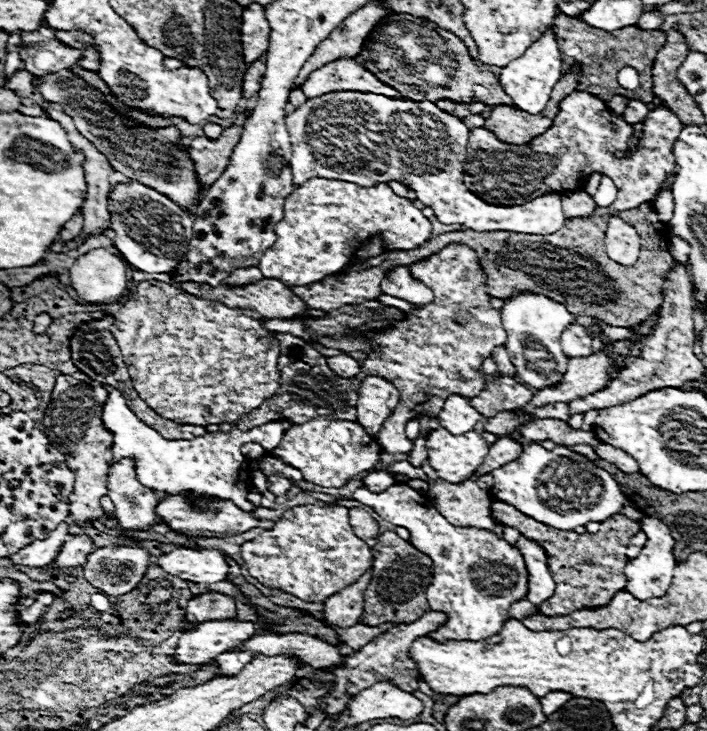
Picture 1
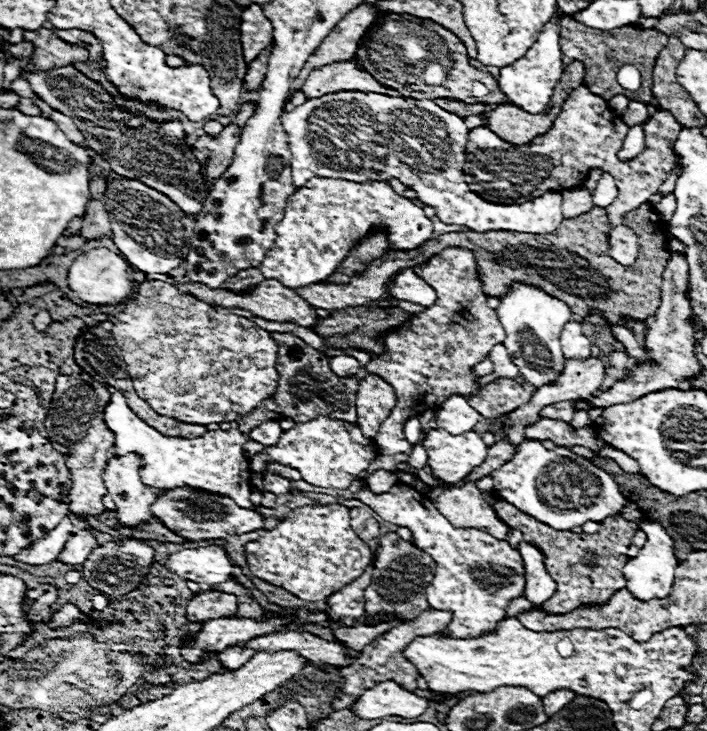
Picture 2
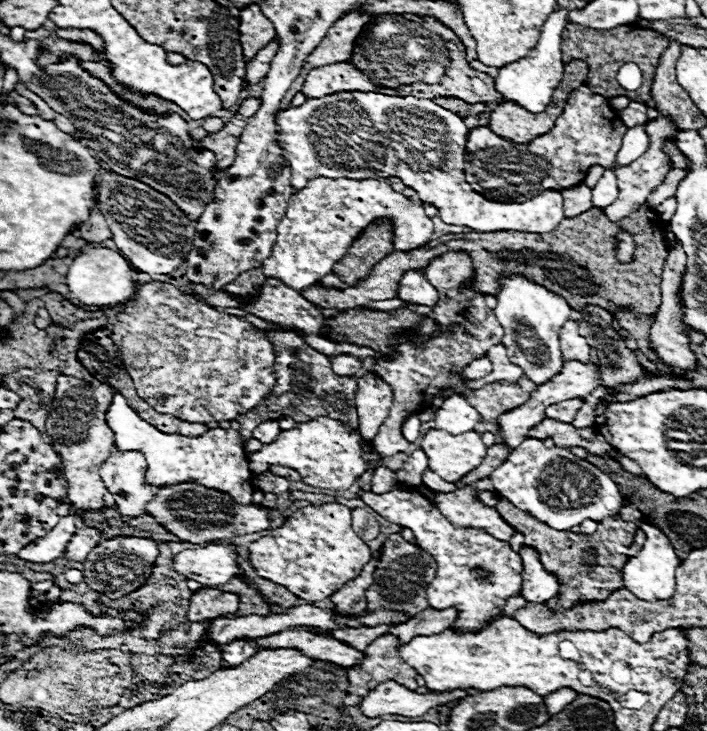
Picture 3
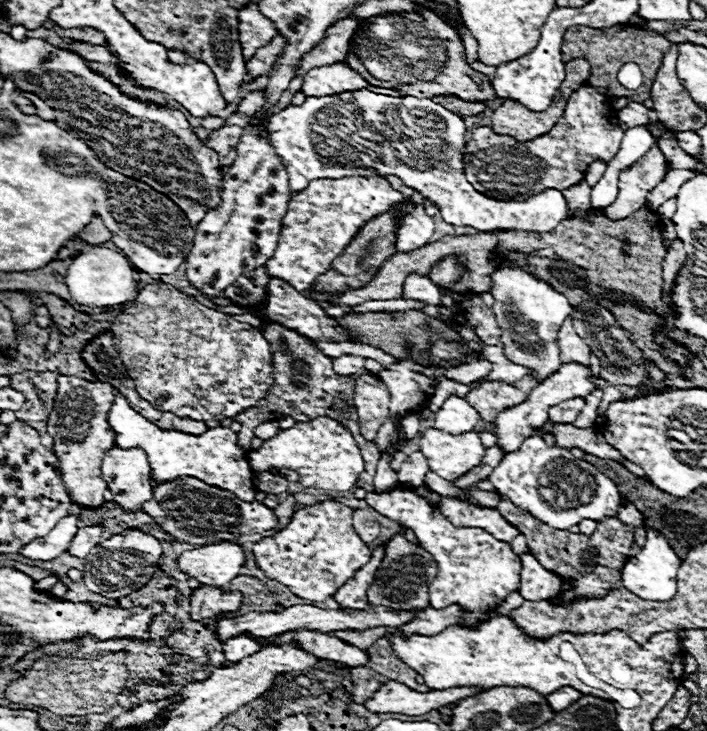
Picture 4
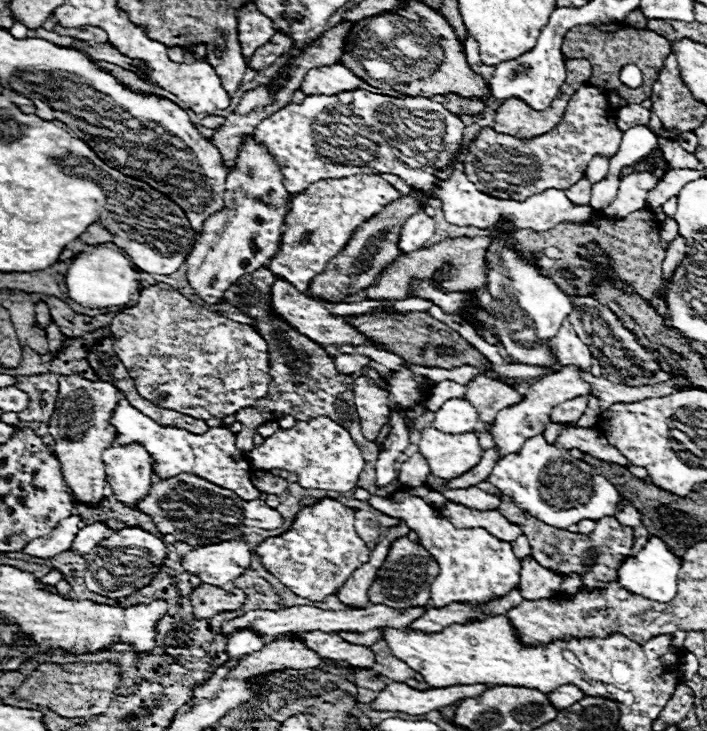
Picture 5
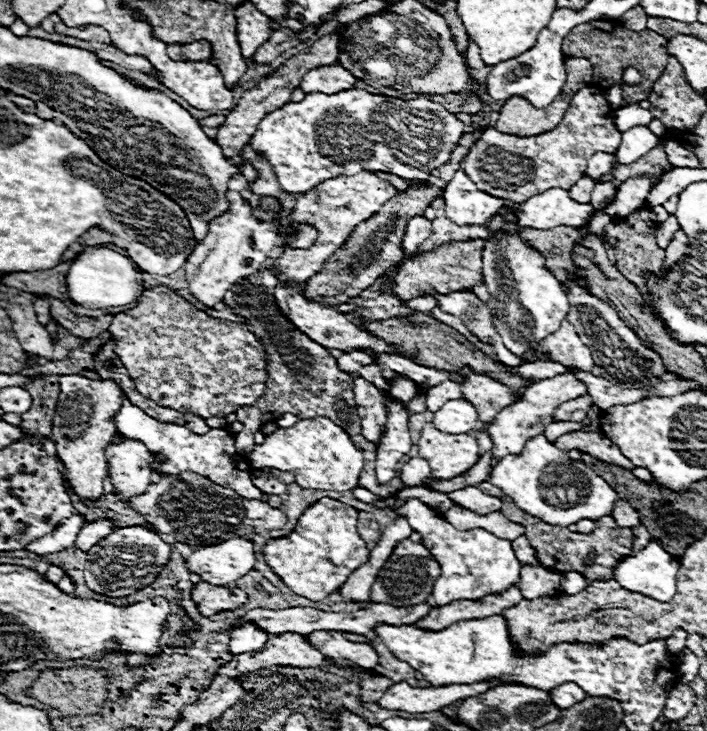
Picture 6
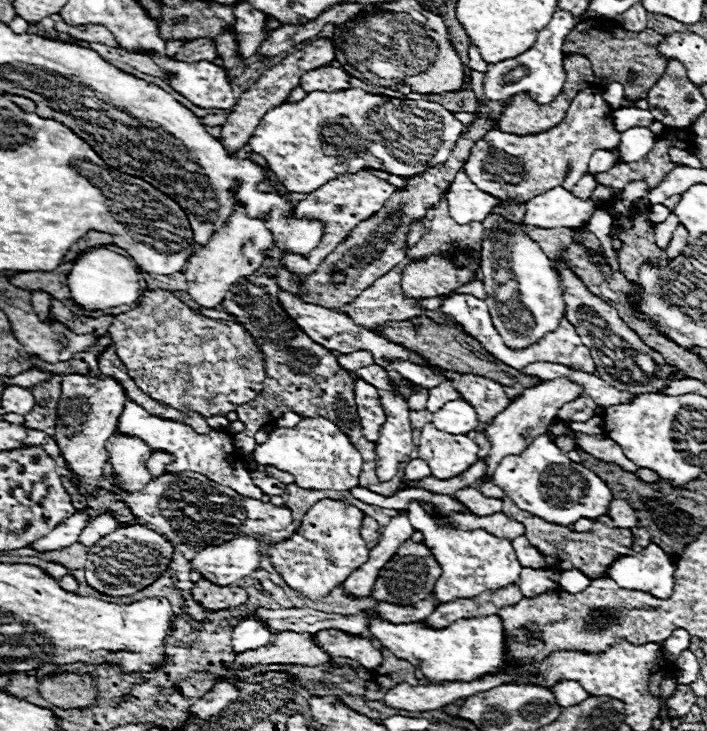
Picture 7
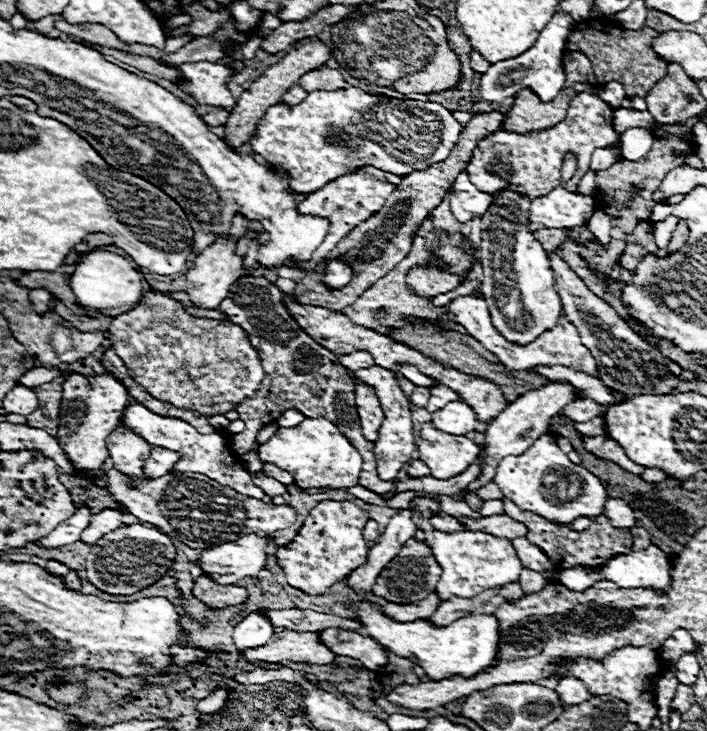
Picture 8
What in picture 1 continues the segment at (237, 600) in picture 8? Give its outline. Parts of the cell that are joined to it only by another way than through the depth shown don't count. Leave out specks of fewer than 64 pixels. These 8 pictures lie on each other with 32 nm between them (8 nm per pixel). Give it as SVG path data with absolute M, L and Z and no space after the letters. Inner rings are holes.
M204 592L194 596L186 608L186 620L192 624L200 624L206 620L218 618L236 618L236 602L230 596L218 592Z

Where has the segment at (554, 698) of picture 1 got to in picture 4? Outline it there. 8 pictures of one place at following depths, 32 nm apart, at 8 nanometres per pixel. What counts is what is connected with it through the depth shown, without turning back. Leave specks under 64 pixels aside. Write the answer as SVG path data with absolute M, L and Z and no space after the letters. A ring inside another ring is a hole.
M564 686L564 688L548 694L546 700L548 700L548 704L550 704L550 708L552 708L554 712L560 712L560 710L564 710L564 706L570 706L570 704L576 702L576 698L580 698L580 696L582 696L582 694L578 694L576 688Z

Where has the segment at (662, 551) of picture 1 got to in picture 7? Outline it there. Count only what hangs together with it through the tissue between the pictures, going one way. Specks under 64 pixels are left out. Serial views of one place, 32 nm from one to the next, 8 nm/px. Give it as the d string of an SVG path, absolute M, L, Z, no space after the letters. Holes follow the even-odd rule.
M656 544L634 552L632 556L620 556L608 566L608 578L626 590L646 590L658 598L668 598L674 586L672 558Z

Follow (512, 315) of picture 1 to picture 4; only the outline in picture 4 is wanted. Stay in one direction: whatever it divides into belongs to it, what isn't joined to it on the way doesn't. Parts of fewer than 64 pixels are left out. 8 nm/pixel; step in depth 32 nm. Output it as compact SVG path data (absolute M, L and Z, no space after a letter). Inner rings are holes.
M502 260L490 278L490 294L496 300L492 312L496 314L496 322L502 330L500 340L504 344L508 360L532 368L536 372L534 378L538 382L544 380L546 376L554 374L562 364L558 356L556 334L574 308L570 306L568 298L564 294L558 294L548 282L538 280L532 272L526 272L518 266L510 266L508 260Z

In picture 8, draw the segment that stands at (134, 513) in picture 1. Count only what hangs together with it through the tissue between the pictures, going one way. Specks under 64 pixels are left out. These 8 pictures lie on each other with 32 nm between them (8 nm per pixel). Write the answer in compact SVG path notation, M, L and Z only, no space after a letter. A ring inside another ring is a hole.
M118 424L116 430L112 430L112 436L108 436L108 452L114 460L116 470L122 474L148 478L142 474L142 466L150 456L150 444L140 434Z

